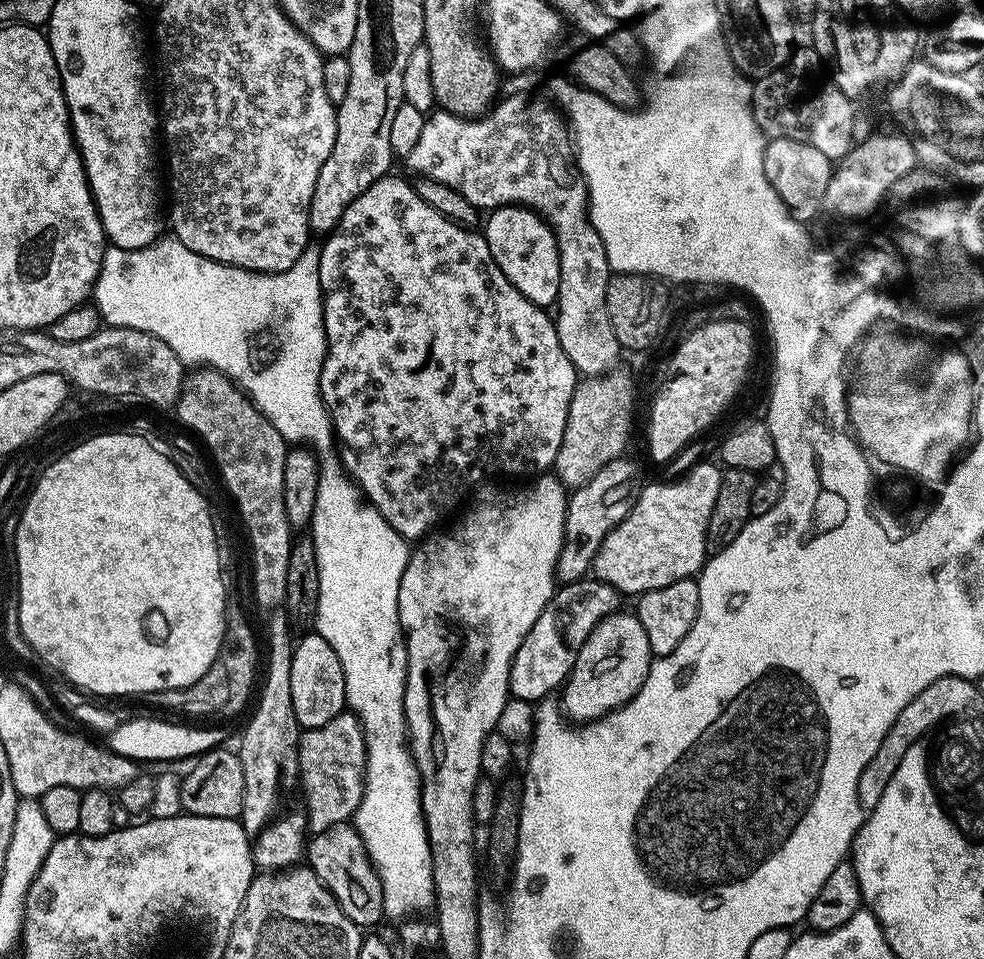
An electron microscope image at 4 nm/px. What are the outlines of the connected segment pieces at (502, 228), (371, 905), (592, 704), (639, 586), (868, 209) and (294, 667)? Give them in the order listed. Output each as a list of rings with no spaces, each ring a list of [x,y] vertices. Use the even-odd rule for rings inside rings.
[[[523,206],[495,209],[487,217],[482,235],[488,239],[494,262],[506,274],[508,281],[530,302],[541,306],[555,305],[560,277],[558,246],[552,227],[537,213]]]
[[[335,824],[330,830],[315,833],[306,844],[306,864],[318,874],[318,878],[334,894],[338,906],[361,930],[372,930],[379,920],[385,919],[382,882],[378,878],[366,846],[351,824]]]
[[[627,610],[613,612],[611,616],[598,622],[598,626],[594,626],[590,638],[586,638],[574,662],[571,677],[562,688],[562,693],[564,692],[563,715],[572,722],[591,722],[608,715],[615,708],[621,708],[623,704],[634,698],[634,694],[638,694],[653,659],[650,642],[646,638],[646,630],[642,630],[642,622],[639,618]]]
[[[715,463],[696,464],[689,476],[676,480],[673,484],[648,484],[635,497],[624,520],[606,534],[602,546],[592,563],[595,579],[614,586],[617,592],[627,594],[632,598],[650,590],[658,590],[662,586],[670,586],[675,580],[691,580],[704,566],[709,555],[706,526],[710,522],[710,510],[714,510],[714,502],[720,489],[721,469]]]
[[[872,133],[864,141],[855,143],[851,151],[837,163],[823,194],[822,210],[826,214],[846,218],[848,222],[861,221],[858,219],[868,217],[897,181],[917,167],[912,143],[906,136],[893,133]]]
[[[319,634],[295,641],[290,662],[290,695],[293,710],[301,729],[321,728],[346,708],[346,678],[334,646]]]

